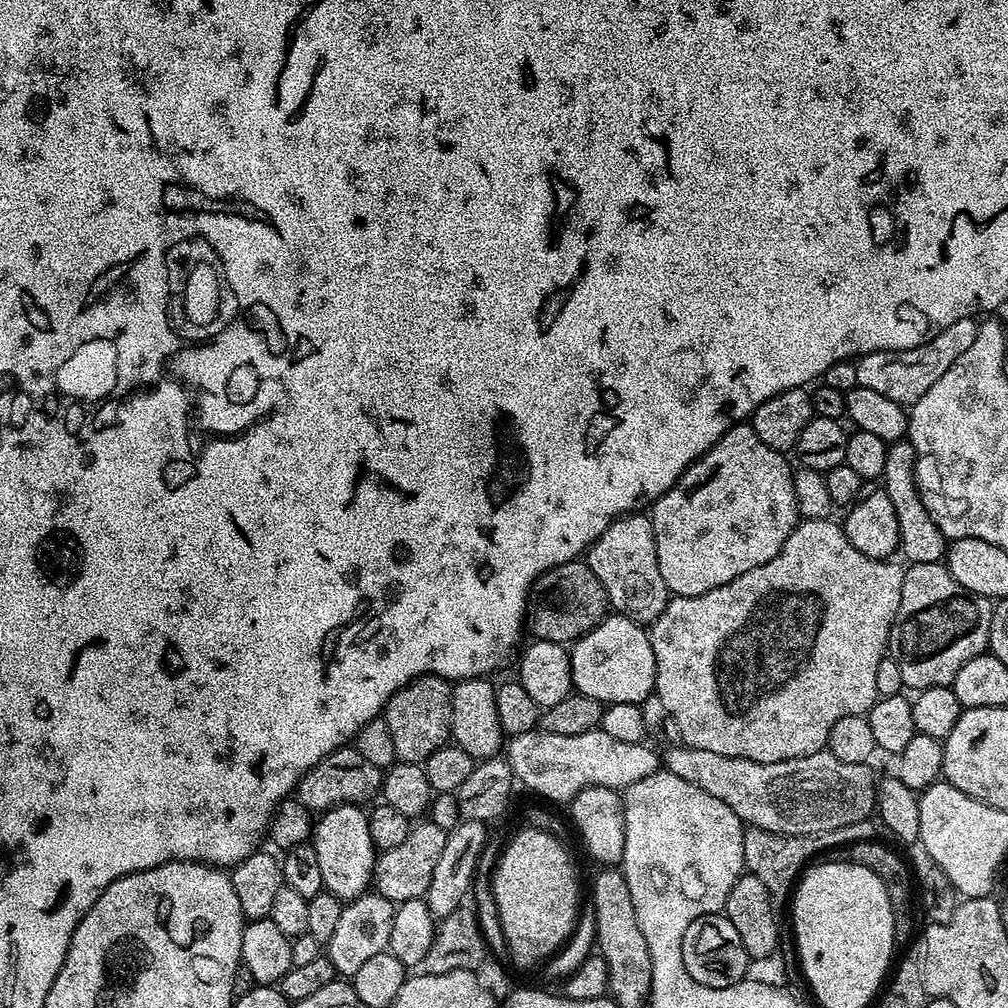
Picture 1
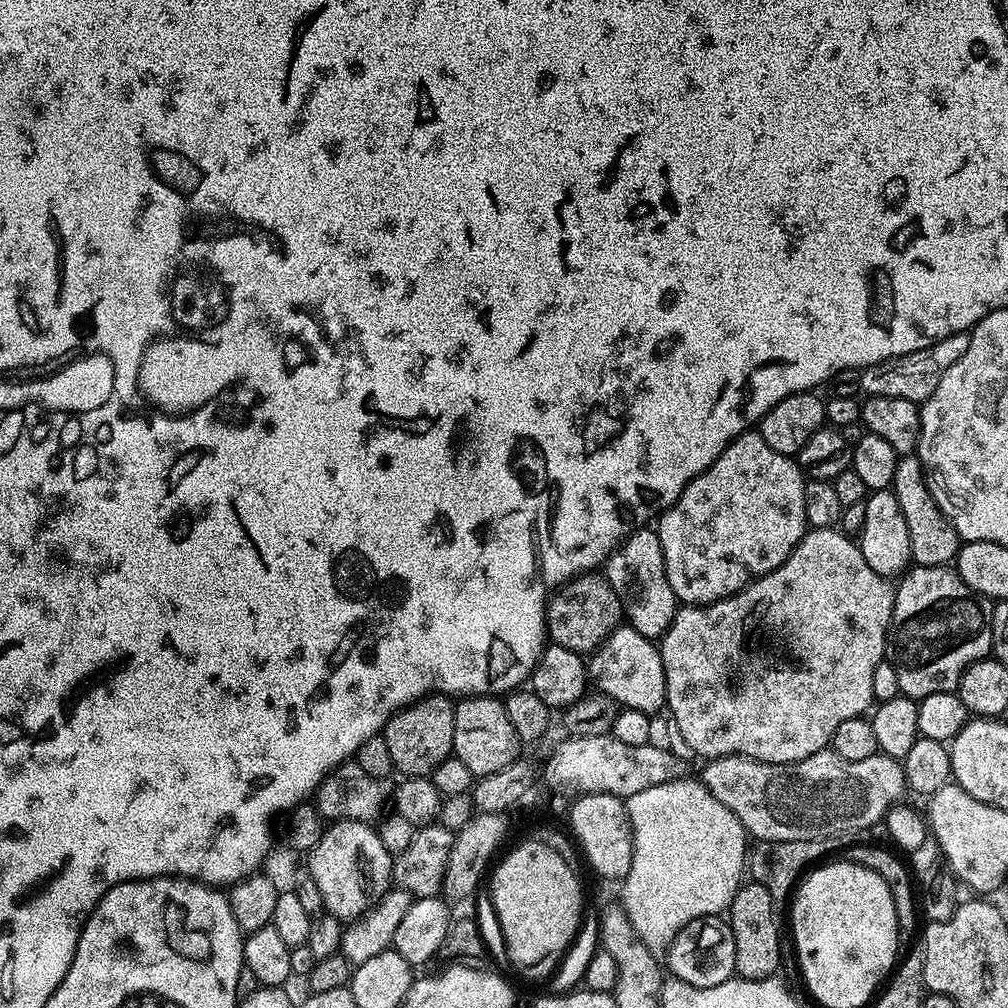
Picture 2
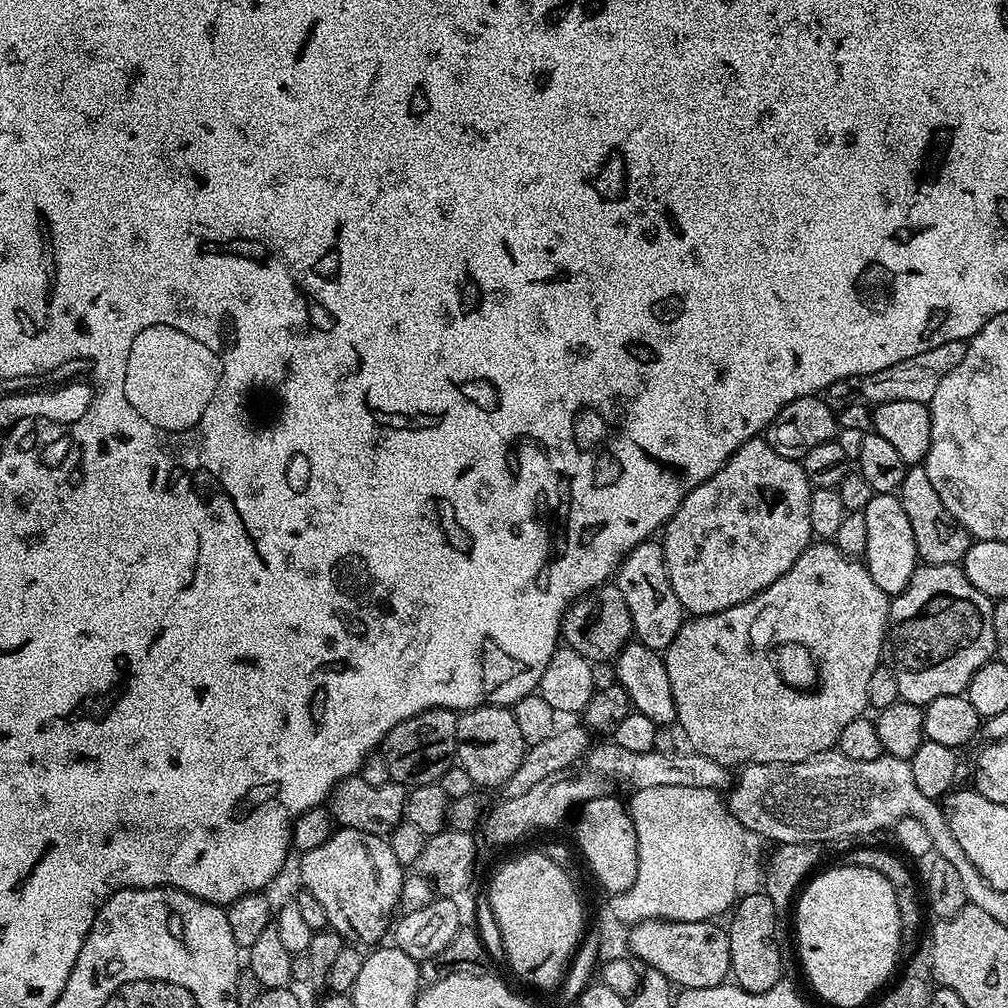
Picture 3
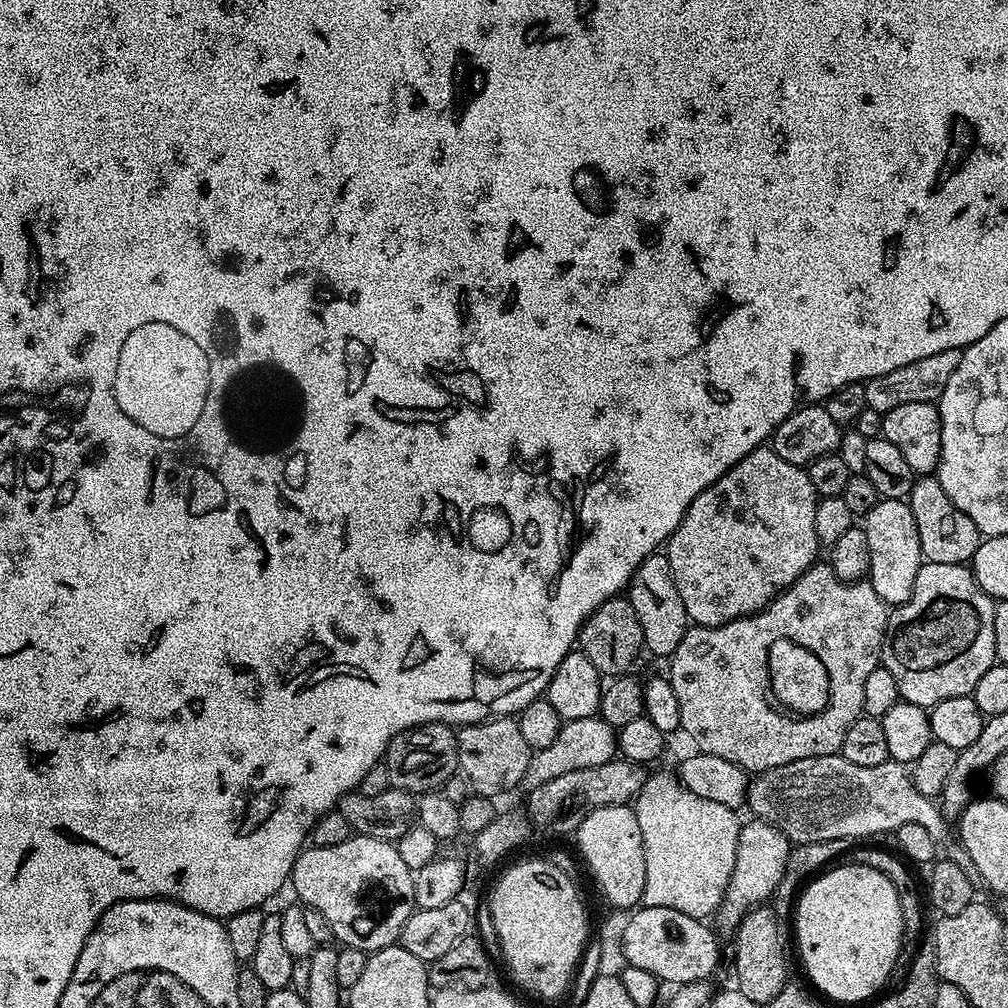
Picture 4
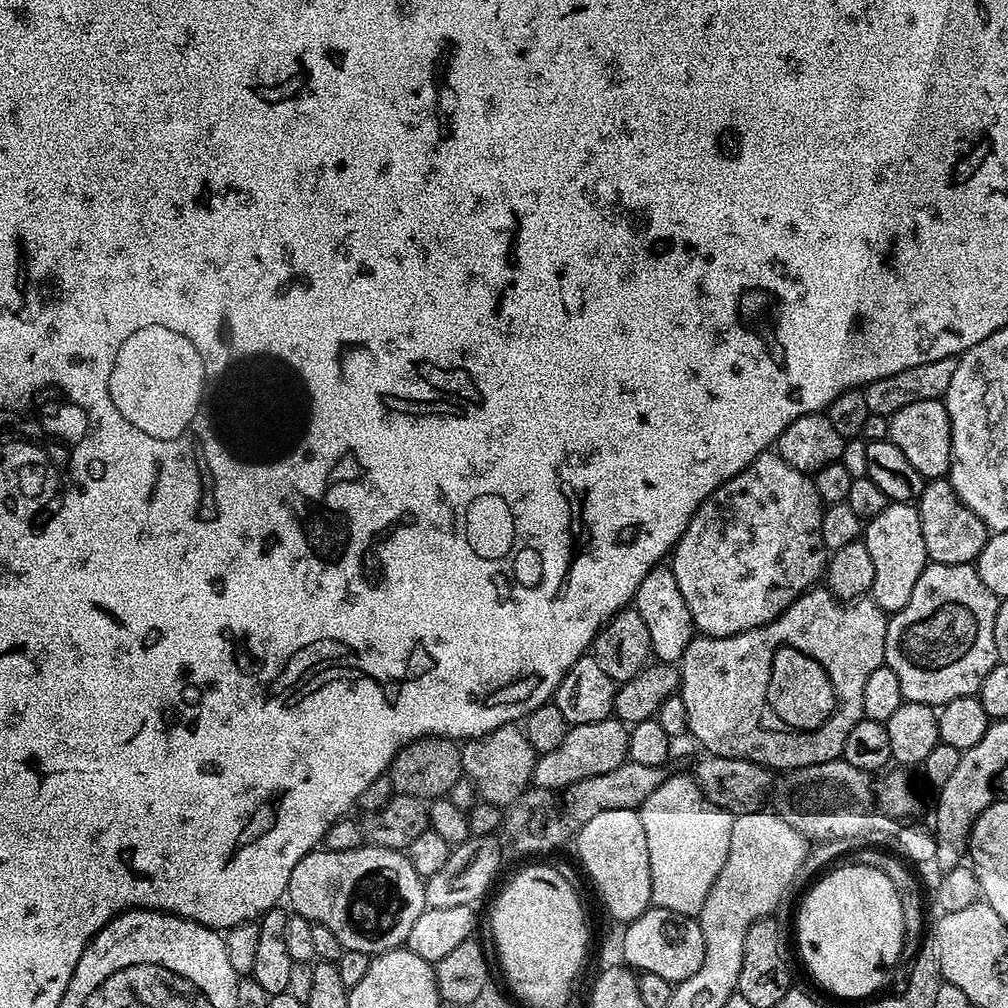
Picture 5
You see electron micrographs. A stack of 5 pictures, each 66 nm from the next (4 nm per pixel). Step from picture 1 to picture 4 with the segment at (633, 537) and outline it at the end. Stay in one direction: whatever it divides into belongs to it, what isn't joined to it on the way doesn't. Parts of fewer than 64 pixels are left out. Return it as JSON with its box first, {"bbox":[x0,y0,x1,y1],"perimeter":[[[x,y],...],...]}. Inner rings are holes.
{"bbox":[626,554,690,657],"perimeter":[[[653,554],[641,562],[628,584],[626,598],[634,606],[634,614],[638,614],[645,649],[656,656],[671,657],[672,652],[678,650],[678,642],[682,642],[688,633],[690,621],[686,606],[682,606],[678,586],[674,586],[674,574],[670,570],[667,555]]]}

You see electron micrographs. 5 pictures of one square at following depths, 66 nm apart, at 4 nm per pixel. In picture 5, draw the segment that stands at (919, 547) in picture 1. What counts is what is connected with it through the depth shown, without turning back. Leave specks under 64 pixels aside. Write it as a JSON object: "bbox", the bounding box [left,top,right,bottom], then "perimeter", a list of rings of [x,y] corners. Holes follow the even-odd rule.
{"bbox":[918,478,990,564],"perimeter":[[[946,478],[928,480],[924,485],[918,507],[922,522],[922,542],[926,542],[926,554],[934,564],[972,564],[980,557],[980,552],[986,546],[990,530],[958,498],[952,484]]]}

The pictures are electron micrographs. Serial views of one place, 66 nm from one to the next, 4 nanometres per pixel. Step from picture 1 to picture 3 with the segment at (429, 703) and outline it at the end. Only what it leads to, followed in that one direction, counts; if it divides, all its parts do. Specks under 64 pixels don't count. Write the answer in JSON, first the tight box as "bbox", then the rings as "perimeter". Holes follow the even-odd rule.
{"bbox":[382,708,456,786],"perimeter":[[[431,708],[406,722],[398,722],[384,736],[382,753],[391,783],[405,786],[435,784],[454,766],[456,758],[456,717],[449,708]]]}

